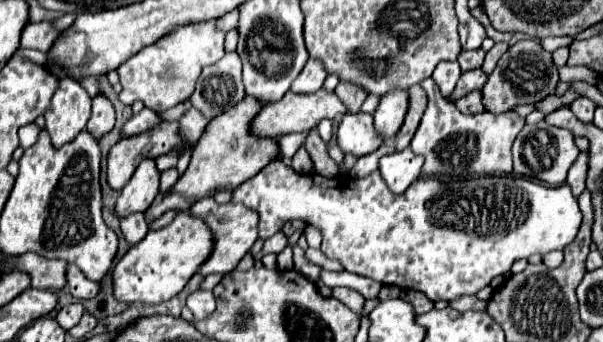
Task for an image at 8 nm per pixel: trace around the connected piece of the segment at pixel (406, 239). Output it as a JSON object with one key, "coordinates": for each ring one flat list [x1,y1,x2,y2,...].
{"coordinates":[[282,159,272,161,256,177,236,187,232,201,258,211,260,239,272,237,286,221,304,221,322,231,322,251,330,259,342,261,346,271,370,277,382,285,420,291,430,301,454,301,460,295,476,295,494,277,508,273,514,261,526,259,534,253,542,255,564,249,574,241,582,223,582,213,568,185,550,189,524,177,508,175,464,179,464,183,444,183,438,177,418,177,402,195,394,195,384,183,380,171,362,179,346,175,328,179,322,175,298,175,286,167]]}

